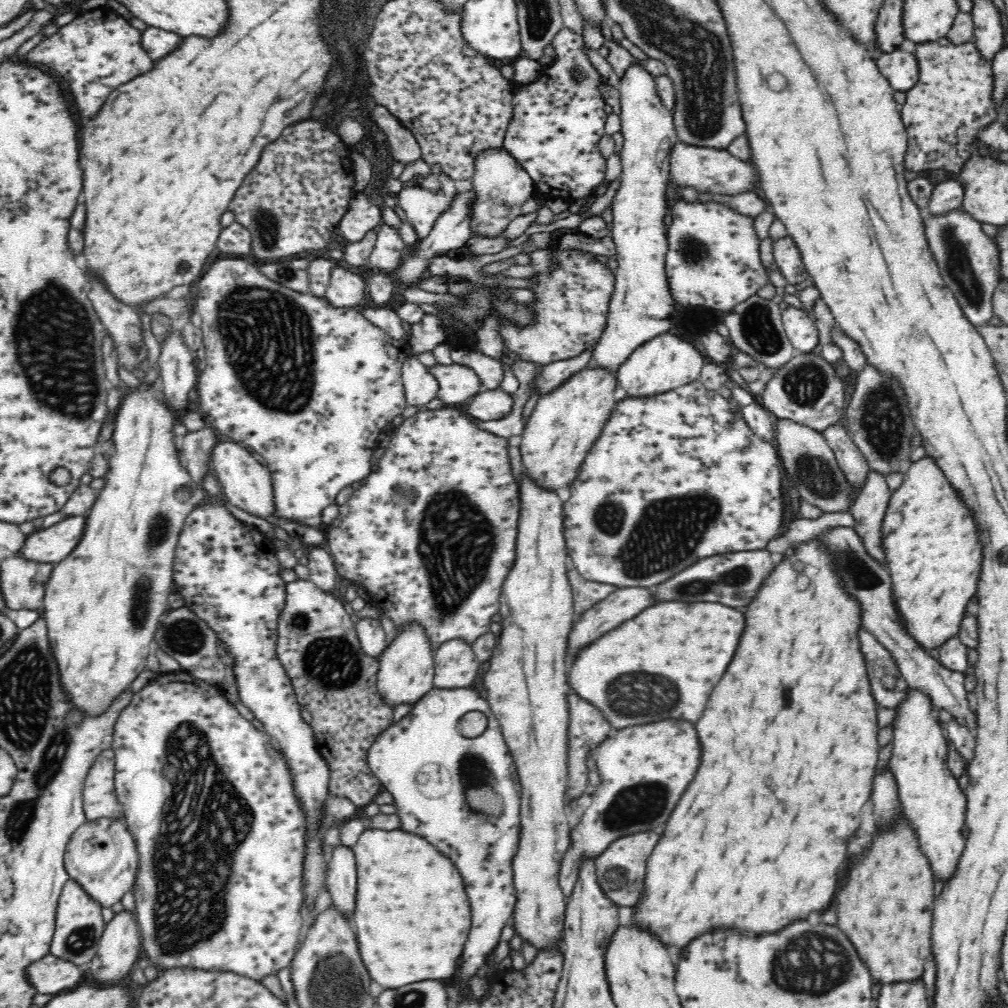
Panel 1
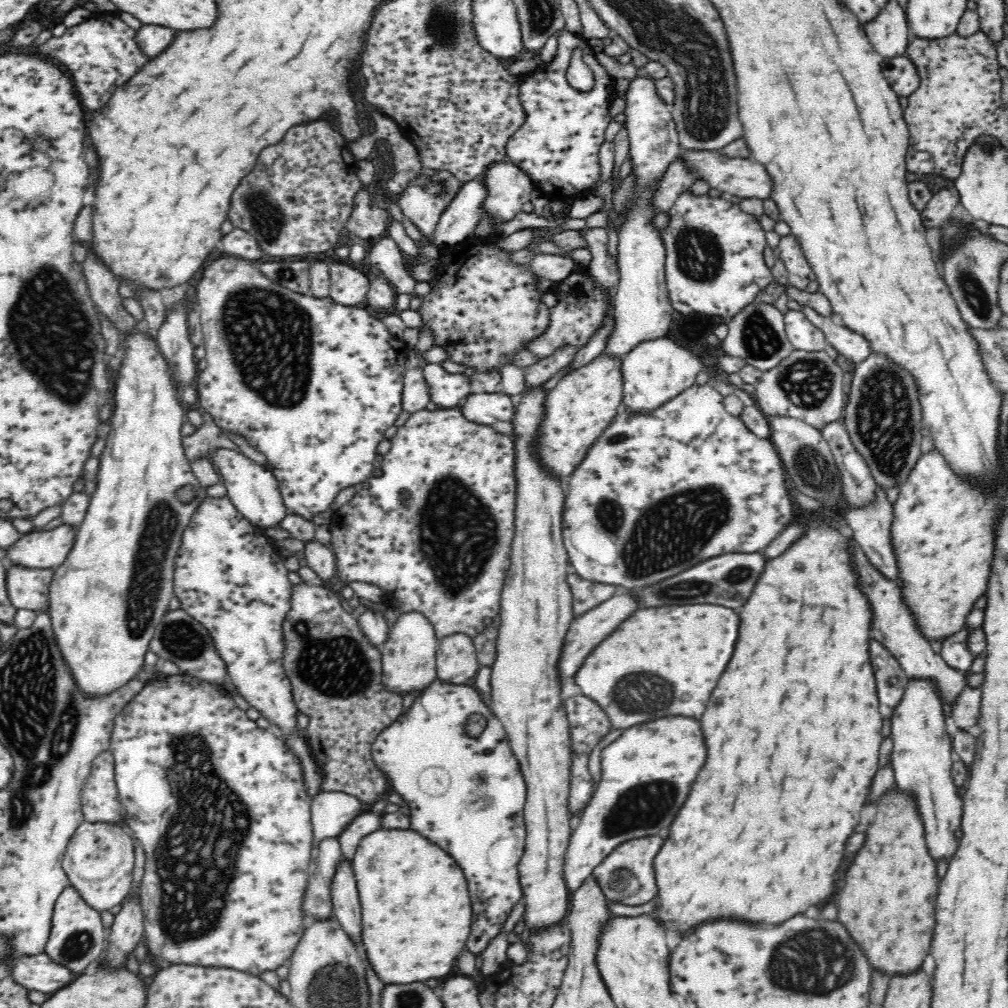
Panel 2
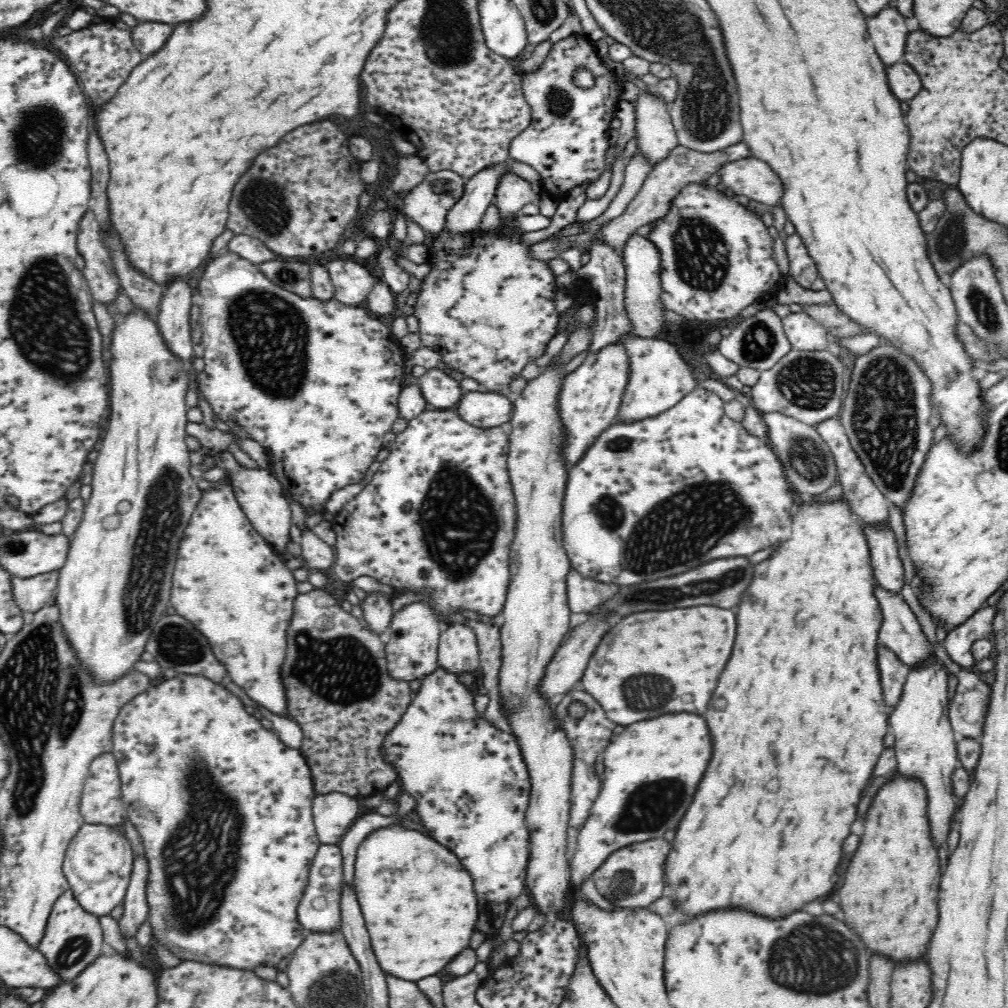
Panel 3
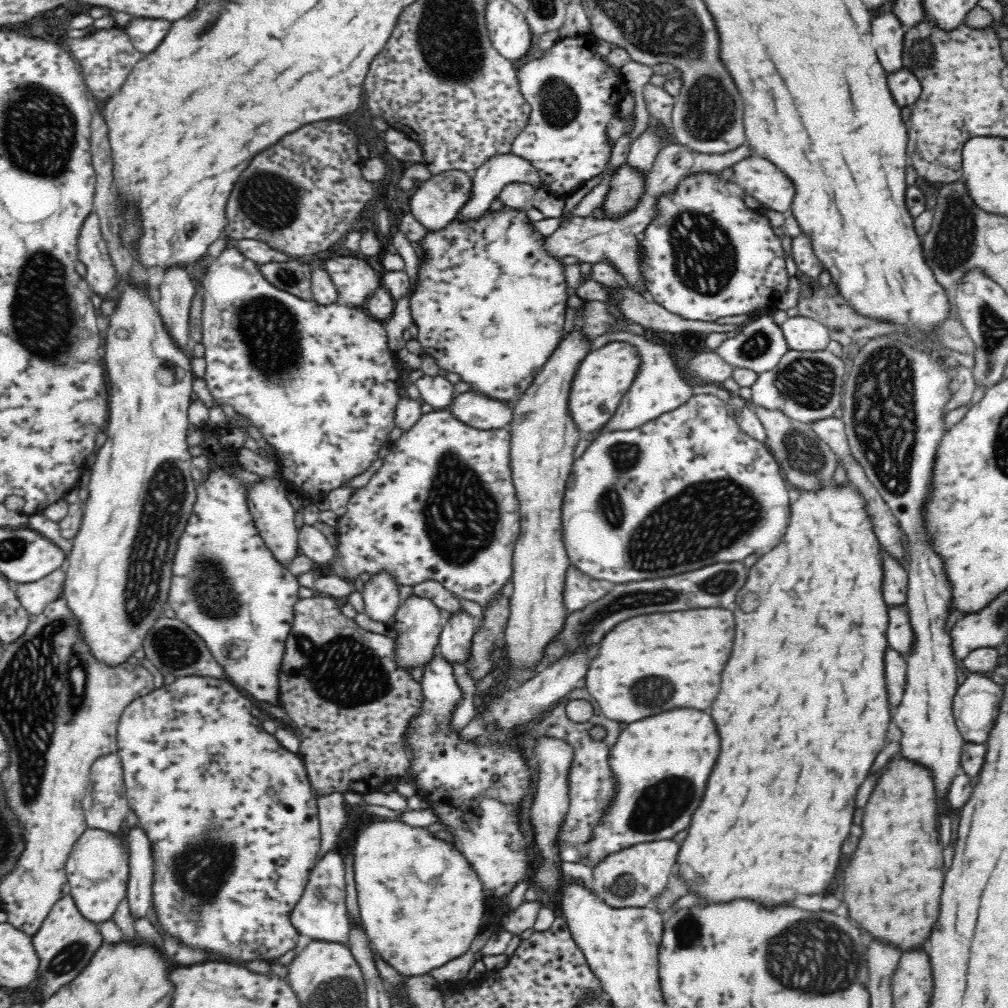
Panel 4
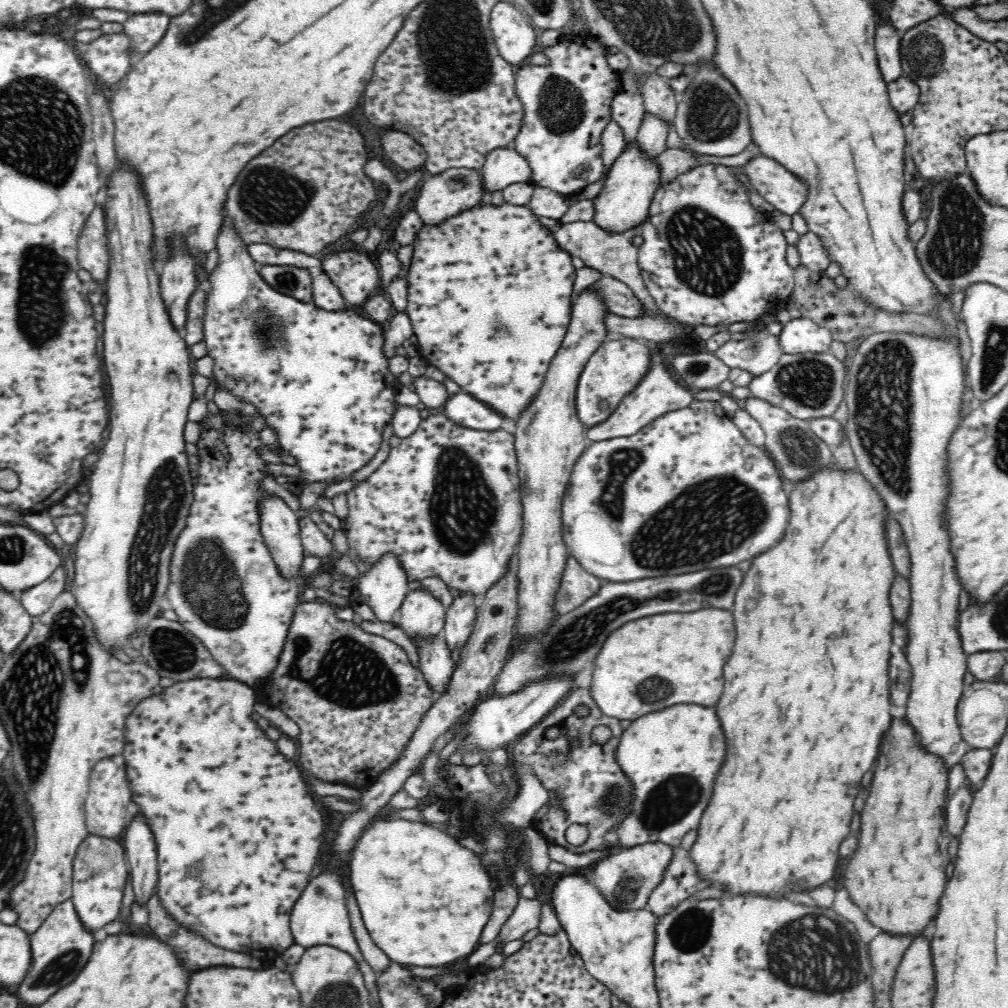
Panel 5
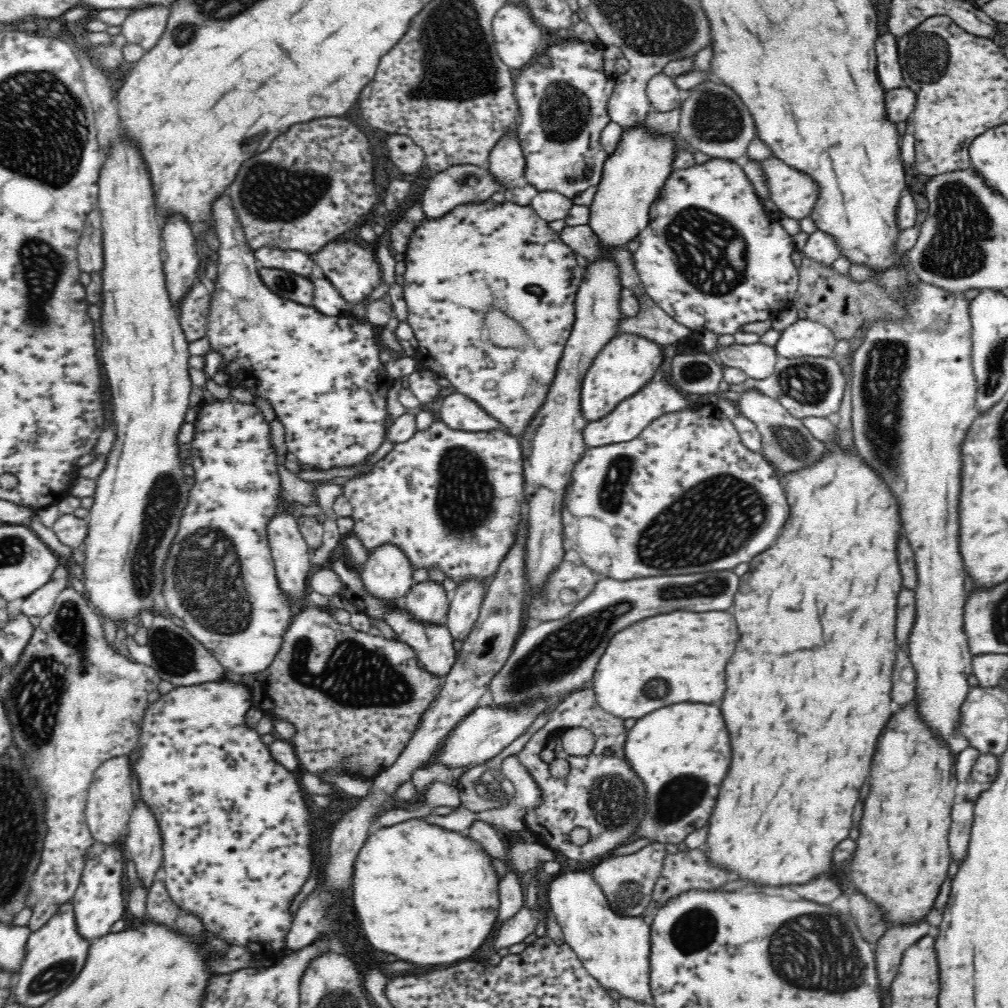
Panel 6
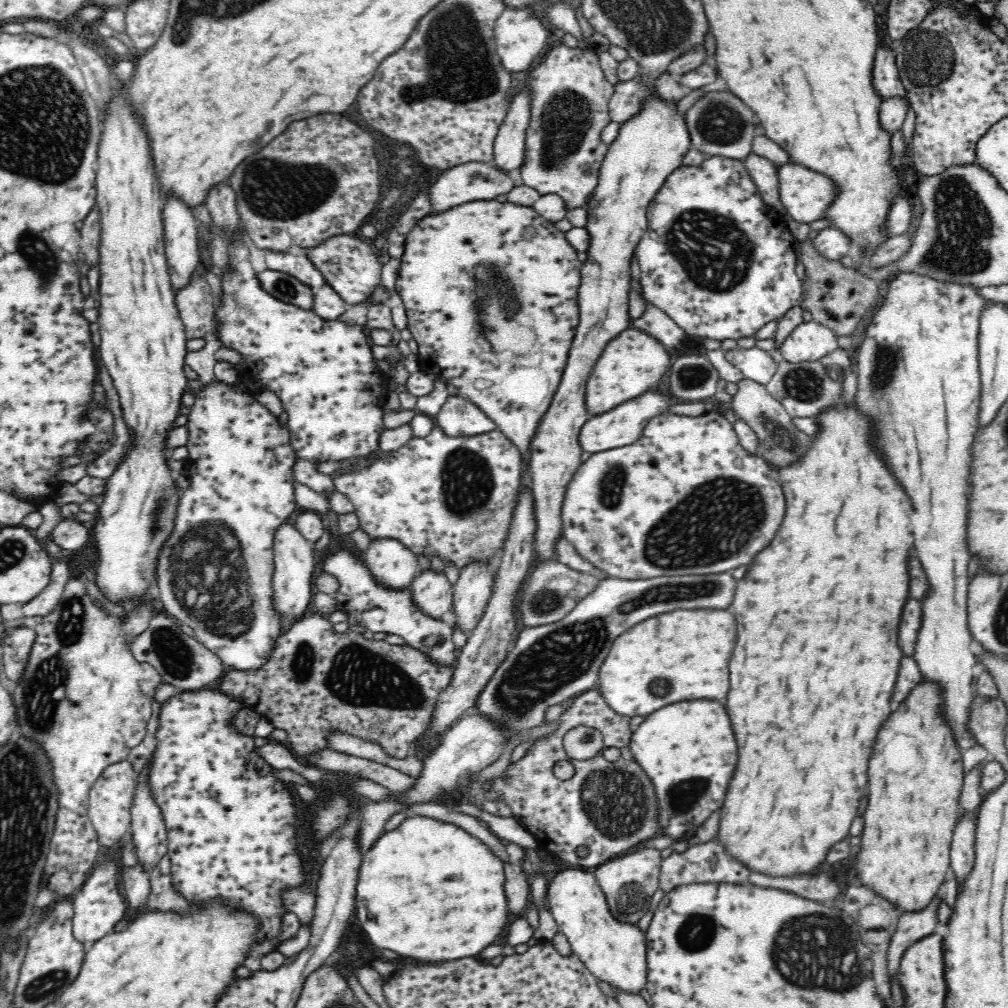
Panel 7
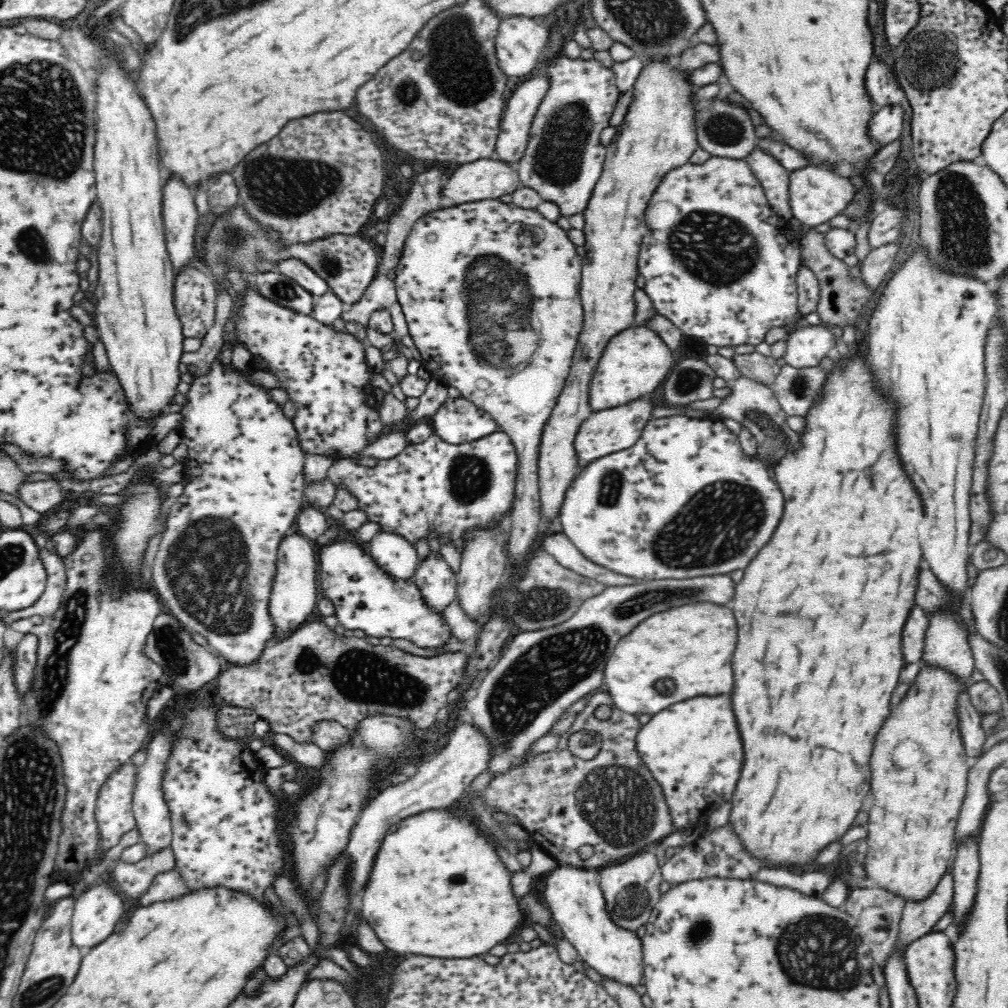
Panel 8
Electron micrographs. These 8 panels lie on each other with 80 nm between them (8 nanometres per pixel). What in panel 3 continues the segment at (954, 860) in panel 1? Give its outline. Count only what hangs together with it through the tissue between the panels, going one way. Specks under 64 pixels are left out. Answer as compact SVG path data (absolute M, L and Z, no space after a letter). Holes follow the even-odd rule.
M930 643L930 647L932 647L932 656L926 660L926 662L922 662L921 664L916 664L916 666L910 666L908 670L908 674L906 676L906 682L903 686L903 693L898 701L898 704L894 707L894 710L889 714L889 724L892 727L892 732L894 733L894 737L896 737L896 759L898 759L898 768L897 770L900 771L900 775L906 775L908 777L917 778L924 783L926 787L926 791L928 791L928 818L930 820L930 826L932 826L932 838L934 838L935 844L940 846L944 840L947 839L948 832L950 832L951 823L952 822L952 815L956 812L956 800L954 800L953 796L953 789L952 789L952 774L956 772L956 766L958 766L958 734L955 733L954 728L951 725L949 719L949 702L948 699L948 676L950 675L949 670L945 667L942 660L939 659L935 654L935 649Z

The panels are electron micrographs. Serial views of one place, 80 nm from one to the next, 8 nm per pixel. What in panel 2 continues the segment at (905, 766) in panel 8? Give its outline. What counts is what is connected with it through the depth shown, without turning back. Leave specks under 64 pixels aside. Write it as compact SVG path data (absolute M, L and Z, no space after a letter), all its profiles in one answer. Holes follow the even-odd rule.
M901 789L888 790L880 797L876 820L868 826L866 842L846 870L846 886L836 894L838 920L862 946L870 964L886 974L908 974L921 968L936 926L937 862L926 848L918 808L916 797Z

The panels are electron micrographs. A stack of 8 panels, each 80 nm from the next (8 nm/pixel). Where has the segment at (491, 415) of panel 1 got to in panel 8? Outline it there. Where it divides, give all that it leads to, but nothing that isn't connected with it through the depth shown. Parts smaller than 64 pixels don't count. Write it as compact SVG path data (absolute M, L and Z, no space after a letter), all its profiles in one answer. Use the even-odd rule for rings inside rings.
M464 397L446 398L426 420L432 433L451 445L471 443L499 430L492 416Z

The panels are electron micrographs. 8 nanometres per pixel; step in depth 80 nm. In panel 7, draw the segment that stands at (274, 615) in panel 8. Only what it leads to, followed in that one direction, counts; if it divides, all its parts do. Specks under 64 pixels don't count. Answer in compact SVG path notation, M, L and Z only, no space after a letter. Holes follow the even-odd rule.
M290 524L280 526L274 537L274 564L272 584L272 605L276 613L280 613L285 628L304 616L308 605L312 602L312 574L316 568L316 557L314 557L313 544L306 540L302 533Z

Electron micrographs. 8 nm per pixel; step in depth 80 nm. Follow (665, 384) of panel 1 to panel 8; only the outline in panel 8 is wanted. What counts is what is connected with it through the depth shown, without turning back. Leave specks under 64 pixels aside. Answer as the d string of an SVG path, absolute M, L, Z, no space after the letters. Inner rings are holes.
M641 398L628 404L616 406L606 410L593 412L581 425L574 440L574 450L578 459L578 476L583 468L586 468L595 460L603 456L626 450L634 446L647 425L650 414L654 410L654 402Z

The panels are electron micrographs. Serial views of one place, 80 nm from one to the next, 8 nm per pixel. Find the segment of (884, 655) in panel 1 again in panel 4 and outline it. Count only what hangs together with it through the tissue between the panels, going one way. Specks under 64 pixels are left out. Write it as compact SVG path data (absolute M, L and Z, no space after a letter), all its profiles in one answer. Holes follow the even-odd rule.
M888 647L884 657L888 700L891 706L899 706L906 688L907 662L897 650Z

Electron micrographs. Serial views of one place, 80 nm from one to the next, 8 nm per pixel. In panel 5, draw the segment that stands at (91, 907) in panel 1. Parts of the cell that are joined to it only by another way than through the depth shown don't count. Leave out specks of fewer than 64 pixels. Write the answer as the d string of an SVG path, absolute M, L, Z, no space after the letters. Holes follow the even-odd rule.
M71 899L55 906L40 928L29 935L29 941L32 951L30 968L15 990L17 998L21 998L26 1005L39 1007L80 974L81 968L84 968L92 954L95 942L92 933L80 923Z

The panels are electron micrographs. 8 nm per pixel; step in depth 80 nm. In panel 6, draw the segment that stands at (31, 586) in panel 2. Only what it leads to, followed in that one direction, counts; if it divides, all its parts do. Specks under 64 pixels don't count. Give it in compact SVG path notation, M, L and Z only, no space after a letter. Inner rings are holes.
M58 565L50 580L34 594L22 602L21 610L24 615L46 616L54 606L58 595L66 589L70 576L69 565Z

